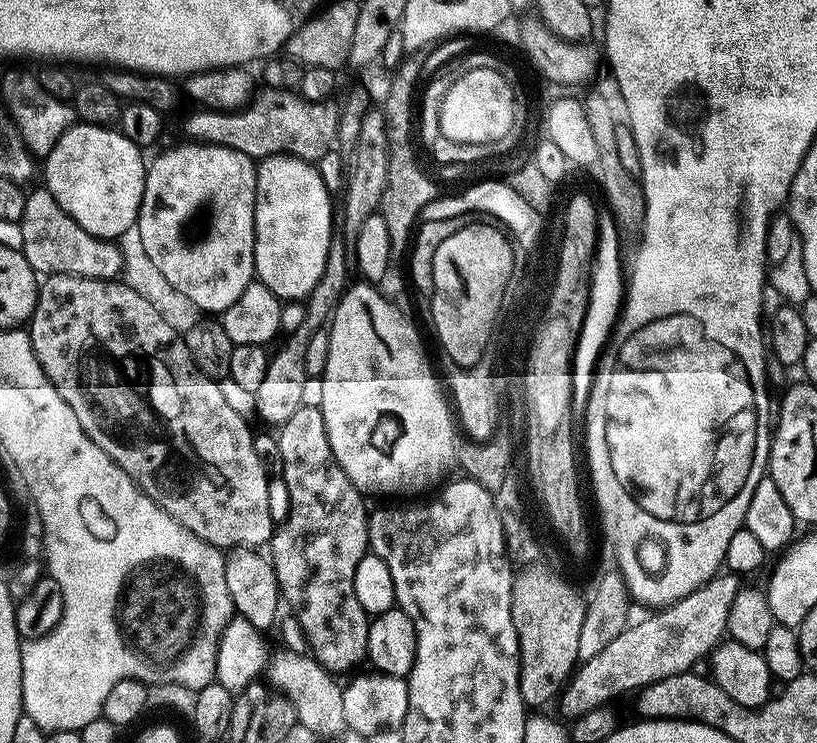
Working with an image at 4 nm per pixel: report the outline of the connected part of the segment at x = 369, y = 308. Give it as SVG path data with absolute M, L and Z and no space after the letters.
M360 282L360 285L355 288L355 286L349 287L347 291L344 293L344 297L337 302L336 307L330 317L330 327L328 328L328 333L330 334L330 354L326 358L326 370L324 371L324 375L322 377L322 402L320 403L320 413L322 414L322 418L326 422L326 434L328 435L328 441L330 442L330 450L334 454L334 458L337 462L342 466L342 470L346 470L346 474L350 478L350 482L354 482L354 486L359 488L361 493L367 494L369 497L372 496L420 496L423 492L428 492L433 488L433 490L439 489L441 485L445 483L449 479L448 471L451 468L454 468L454 465L457 463L457 447L458 447L458 439L456 440L456 432L452 429L452 420L454 424L454 416L450 411L449 401L446 399L444 401L444 396L440 393L440 384L436 381L436 376L432 373L432 364L428 361L428 356L424 353L424 344L420 341L420 332L415 328L413 321L408 319L399 313L395 306L392 304L391 299L387 295L385 297L382 293L380 293L381 289L379 287L373 286L367 282Z

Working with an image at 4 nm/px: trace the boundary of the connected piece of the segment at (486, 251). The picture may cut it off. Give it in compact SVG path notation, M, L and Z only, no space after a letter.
M487 222L466 226L458 234L450 234L434 254L432 324L449 361L463 369L482 358L495 319L502 314L503 292L514 271L512 244L496 228Z

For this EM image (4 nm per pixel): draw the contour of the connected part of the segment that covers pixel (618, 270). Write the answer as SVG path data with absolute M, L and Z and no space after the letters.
M599 207L596 213L597 250L594 257L591 290L588 295L586 318L580 331L573 359L571 410L569 417L573 423L583 423L587 419L589 390L592 387L594 367L605 347L609 336L617 323L621 306L626 294L626 286L622 282L622 268L620 266L620 244L618 242L618 222L610 208Z

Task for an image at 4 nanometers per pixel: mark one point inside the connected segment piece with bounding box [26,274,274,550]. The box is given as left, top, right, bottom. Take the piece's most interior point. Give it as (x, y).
(128, 376)

